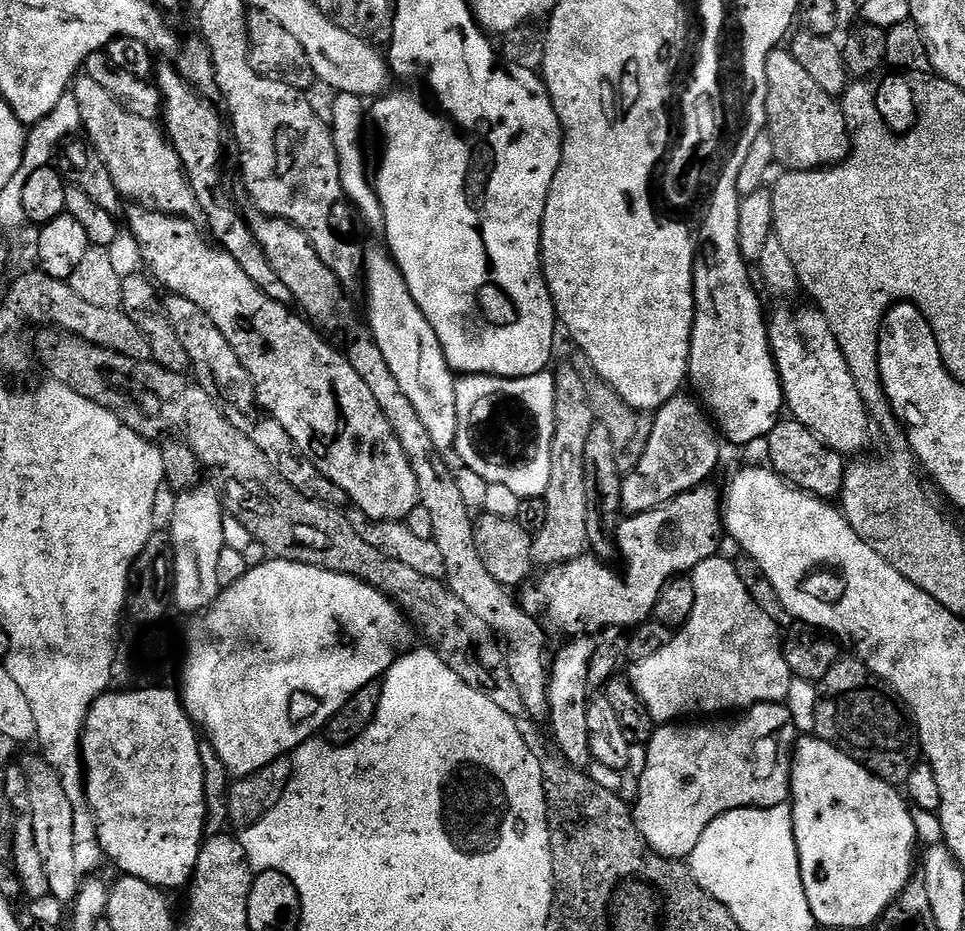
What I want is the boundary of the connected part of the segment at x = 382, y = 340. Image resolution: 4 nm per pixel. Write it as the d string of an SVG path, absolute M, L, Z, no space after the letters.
M370 247L365 251L363 284L364 292L368 295L370 338L378 350L382 350L382 358L386 358L386 366L390 366L390 374L394 374L402 394L410 398L418 418L422 418L422 426L426 426L437 453L451 453L455 449L458 434L457 377L448 367L438 334L434 334L434 326L430 326L430 322L426 322L426 314L418 310L418 302L414 302L410 286L406 286L406 278L402 270L396 267L391 252L379 252Z

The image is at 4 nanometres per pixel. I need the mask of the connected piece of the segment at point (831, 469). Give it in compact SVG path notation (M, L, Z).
M791 418L784 419L777 422L774 430L766 437L767 463L772 471L788 483L801 488L803 492L810 492L821 498L839 497L840 481L846 467L845 457L833 448L827 448L813 432L802 426L802 422Z

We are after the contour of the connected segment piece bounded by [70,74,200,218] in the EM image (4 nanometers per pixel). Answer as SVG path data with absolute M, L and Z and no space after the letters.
M87 74L77 75L70 95L78 102L78 114L82 114L83 135L101 156L114 186L125 201L132 200L128 202L168 216L192 218L199 213L192 184L184 173L176 148L157 121L126 114L126 110L110 98L110 93L102 90L102 86Z

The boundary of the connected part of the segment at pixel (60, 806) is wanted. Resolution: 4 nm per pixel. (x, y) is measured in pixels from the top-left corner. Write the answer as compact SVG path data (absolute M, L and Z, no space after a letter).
M43 755L28 756L22 761L26 774L26 782L30 786L30 810L34 818L34 840L38 842L38 854L42 858L42 866L46 869L48 896L61 900L64 906L71 905L80 892L82 877L74 866L74 810L70 810L70 801L66 798L66 790L62 790L62 778L45 762Z

